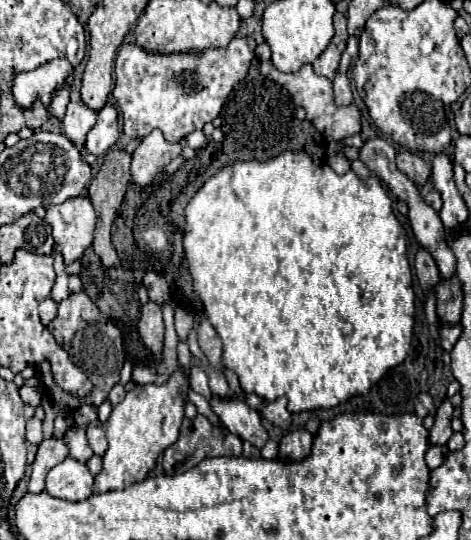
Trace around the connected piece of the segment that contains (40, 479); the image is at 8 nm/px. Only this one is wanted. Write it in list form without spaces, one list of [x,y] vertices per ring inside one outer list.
[[[56,438],[42,440],[42,444],[38,446],[38,452],[36,452],[36,460],[32,464],[32,474],[28,480],[28,492],[30,494],[42,492],[48,470],[52,466],[60,464],[66,456],[68,456],[68,448],[62,440],[56,440]]]

